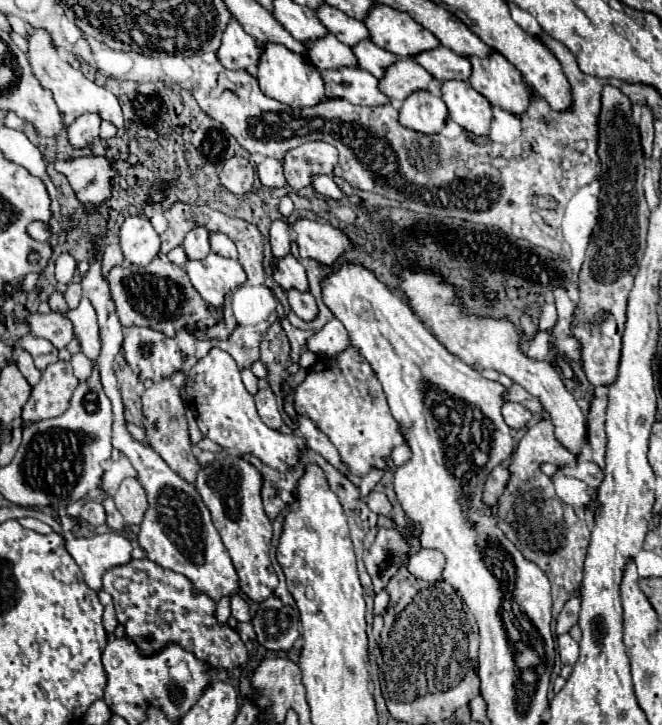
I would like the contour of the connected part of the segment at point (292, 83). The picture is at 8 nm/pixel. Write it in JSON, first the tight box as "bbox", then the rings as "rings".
{"bbox":[258,44,328,110],"rings":[[[282,44],[264,46],[264,54],[258,64],[258,82],[266,96],[270,96],[294,110],[300,110],[306,106],[316,106],[328,98],[324,92],[324,82],[322,82],[320,72],[314,66],[310,66],[306,60],[302,60],[302,56],[290,52],[288,48],[282,48]]]}

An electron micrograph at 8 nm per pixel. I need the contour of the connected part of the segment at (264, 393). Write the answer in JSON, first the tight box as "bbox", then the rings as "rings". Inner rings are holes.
{"bbox":[256,390,284,430],"rings":[[[260,390],[256,396],[256,408],[258,408],[258,414],[262,418],[262,422],[268,426],[268,428],[274,428],[274,430],[280,430],[280,426],[284,424],[282,422],[282,416],[278,412],[278,404],[276,404],[276,396],[272,394],[272,390]]]}

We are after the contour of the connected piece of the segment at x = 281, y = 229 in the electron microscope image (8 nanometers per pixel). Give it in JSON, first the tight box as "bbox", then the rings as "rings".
{"bbox":[270,220,290,260],"rings":[[[284,220],[272,222],[270,244],[272,244],[274,260],[282,260],[284,256],[290,254],[290,232],[288,232],[288,224]]]}

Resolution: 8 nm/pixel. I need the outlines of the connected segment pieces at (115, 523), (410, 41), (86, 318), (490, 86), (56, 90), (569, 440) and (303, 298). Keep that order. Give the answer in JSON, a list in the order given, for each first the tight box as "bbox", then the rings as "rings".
[{"bbox":[102,498,126,530],"rings":[[[106,498],[102,504],[104,504],[104,508],[106,508],[106,514],[108,514],[108,520],[106,520],[108,528],[112,528],[112,530],[124,530],[124,528],[126,528],[126,522],[124,522],[122,514],[118,512],[118,508],[114,506],[112,498]]]},{"bbox":[366,4,440,58],"rings":[[[382,4],[370,10],[366,26],[370,30],[370,40],[398,58],[412,58],[440,44],[438,38],[410,14]]]},{"bbox":[64,296,100,362],"rings":[[[82,296],[78,308],[64,312],[72,324],[74,324],[74,334],[76,340],[82,346],[82,352],[94,362],[98,358],[98,348],[100,348],[100,338],[98,338],[98,322],[96,322],[96,312],[86,296]]]},{"bbox":[470,52,532,114],"rings":[[[494,52],[494,56],[490,56],[490,60],[474,60],[472,62],[472,76],[470,76],[470,84],[474,90],[478,90],[480,94],[484,94],[492,106],[498,106],[510,114],[524,114],[528,104],[530,104],[530,96],[532,90],[526,86],[526,82],[522,80],[522,74],[498,52]]]},{"bbox":[28,30,124,128],"rings":[[[30,30],[30,50],[28,50],[28,58],[30,58],[30,64],[32,64],[32,70],[34,70],[34,76],[38,76],[38,80],[42,82],[44,88],[50,88],[52,94],[54,94],[54,100],[60,108],[60,112],[64,116],[82,116],[82,114],[100,114],[102,120],[108,120],[112,122],[116,128],[122,128],[124,122],[122,122],[122,110],[120,110],[120,104],[118,104],[118,98],[108,92],[106,88],[94,84],[92,80],[88,80],[80,70],[72,68],[68,62],[60,60],[56,48],[52,46],[52,40],[50,36],[46,34],[46,30]]]},{"bbox":[402,270,588,456],"rings":[[[428,270],[422,272],[402,272],[402,290],[410,300],[410,308],[416,312],[416,316],[428,326],[428,330],[446,346],[448,352],[454,352],[462,362],[466,362],[476,370],[498,370],[500,374],[506,374],[512,382],[524,386],[532,396],[536,396],[542,404],[542,408],[548,412],[552,424],[554,424],[554,436],[556,440],[572,454],[580,456],[582,450],[588,446],[586,438],[586,420],[576,404],[574,396],[566,390],[562,376],[558,370],[548,362],[536,362],[520,352],[518,346],[518,330],[508,320],[482,320],[470,314],[464,314],[454,304],[454,288],[444,284],[440,276],[430,274]]]},{"bbox":[286,290,318,322],"rings":[[[294,290],[294,292],[286,292],[286,296],[288,296],[288,302],[290,302],[294,314],[298,318],[302,318],[304,322],[310,322],[318,316],[318,306],[316,306],[316,300],[310,292]]]}]

